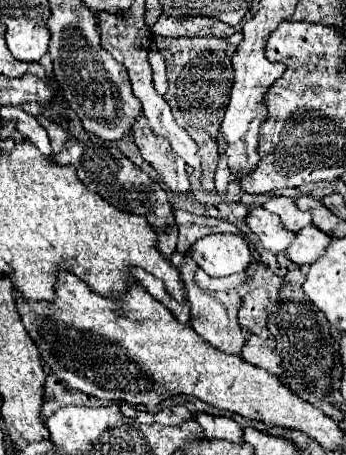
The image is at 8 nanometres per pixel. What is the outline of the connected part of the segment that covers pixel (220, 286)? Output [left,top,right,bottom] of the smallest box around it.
[197,269,249,291]

